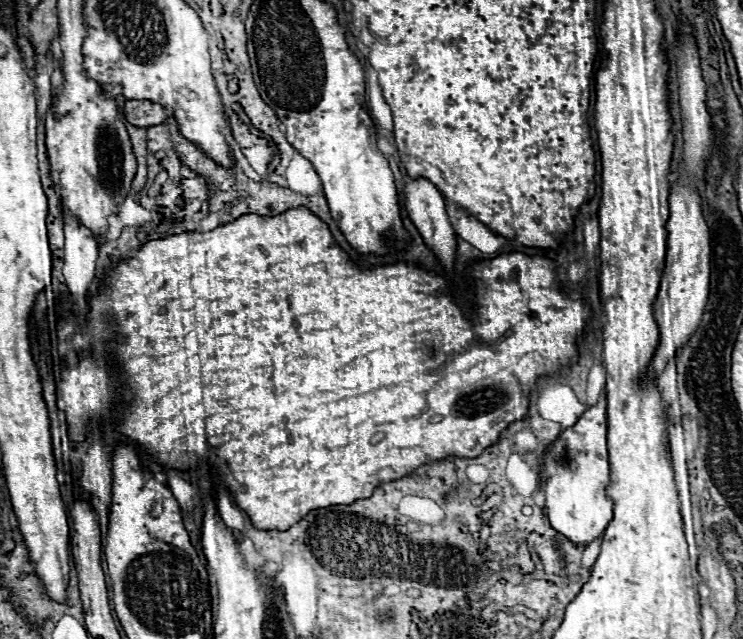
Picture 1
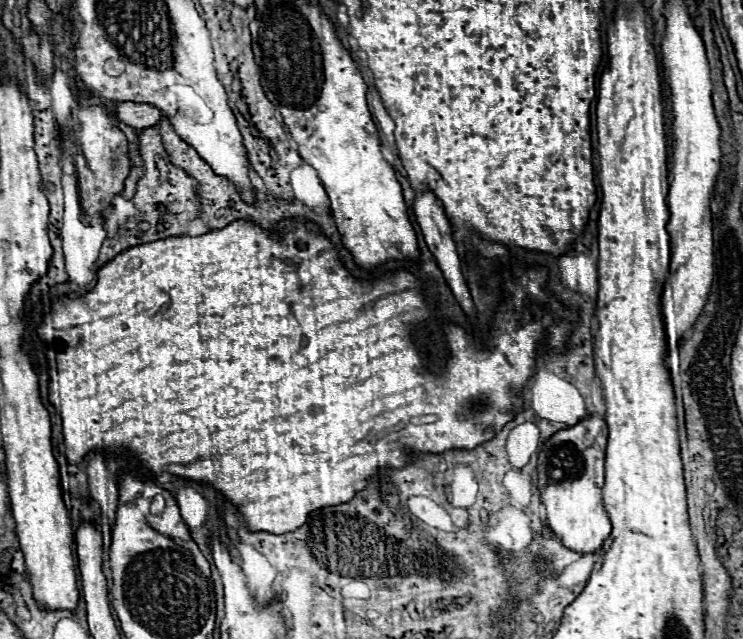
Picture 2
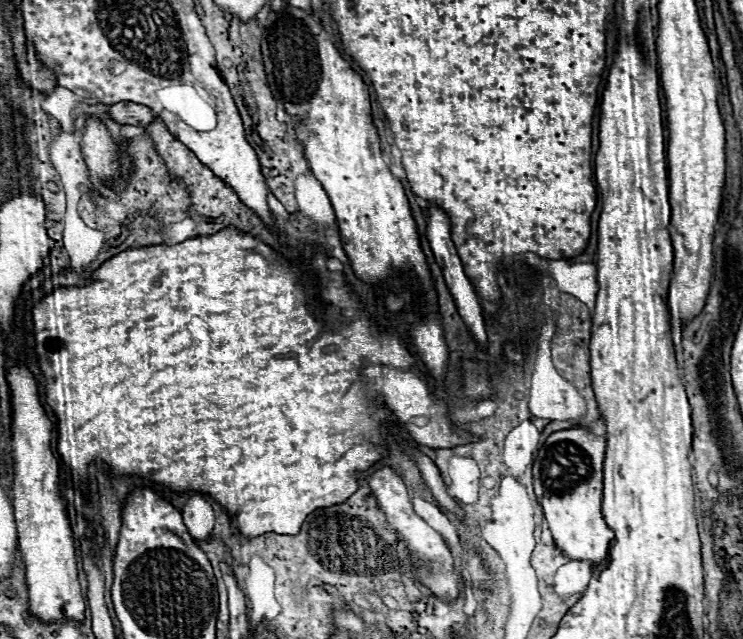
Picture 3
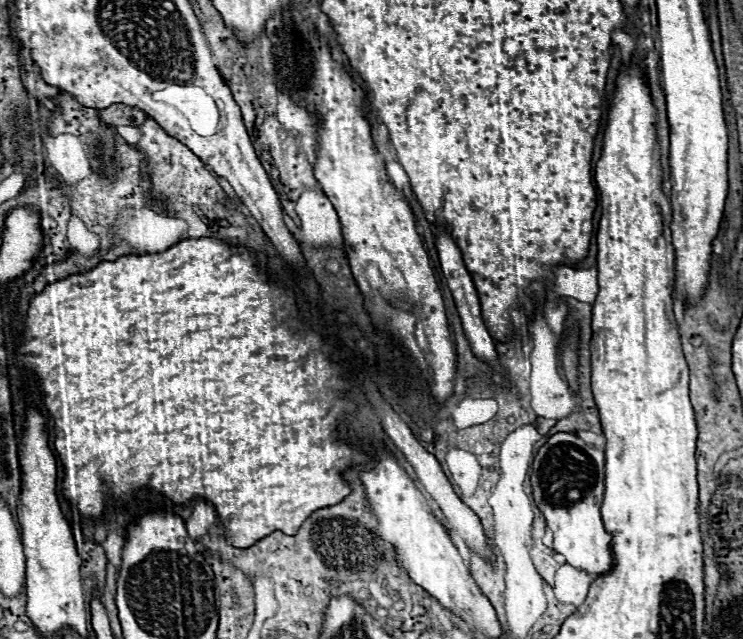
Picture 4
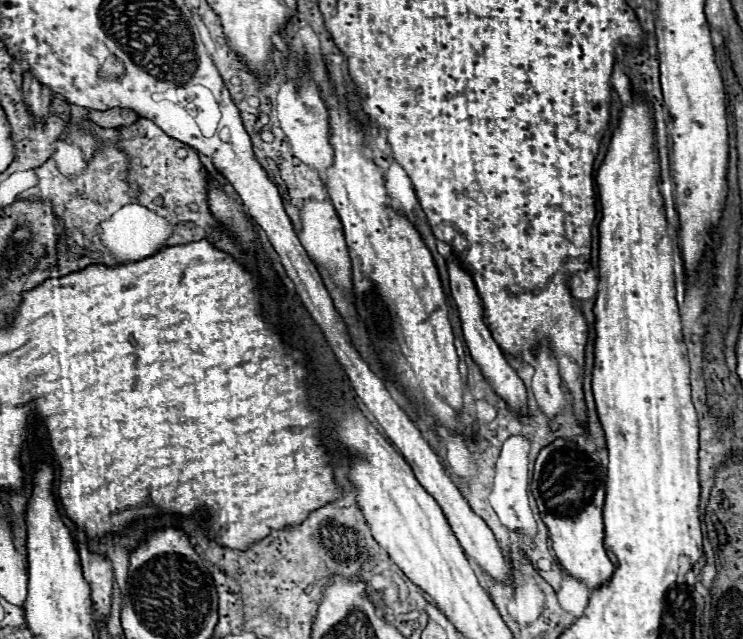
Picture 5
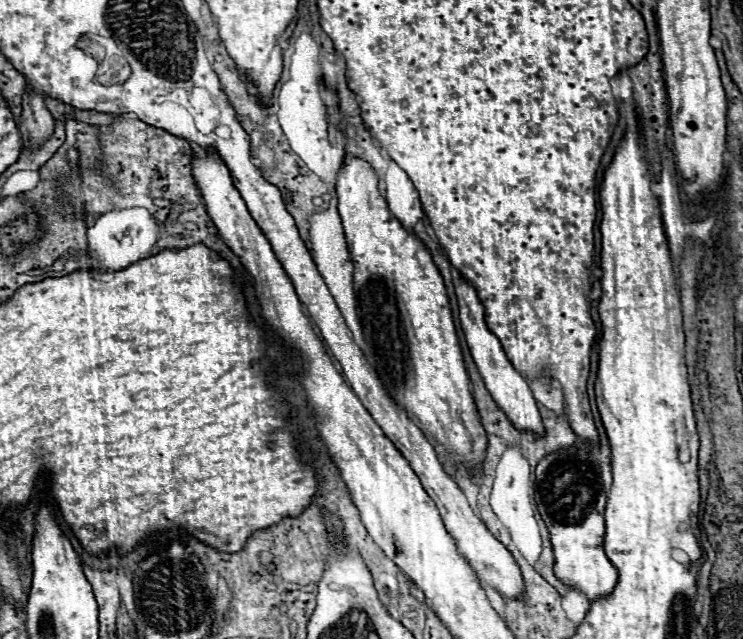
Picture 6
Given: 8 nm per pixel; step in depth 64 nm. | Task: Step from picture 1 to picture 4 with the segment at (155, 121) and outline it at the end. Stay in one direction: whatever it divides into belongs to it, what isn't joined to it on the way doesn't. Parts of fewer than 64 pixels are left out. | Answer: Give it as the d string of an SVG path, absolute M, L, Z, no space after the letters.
M114 104L98 112L98 120L108 126L140 126L146 118L142 110L126 104Z

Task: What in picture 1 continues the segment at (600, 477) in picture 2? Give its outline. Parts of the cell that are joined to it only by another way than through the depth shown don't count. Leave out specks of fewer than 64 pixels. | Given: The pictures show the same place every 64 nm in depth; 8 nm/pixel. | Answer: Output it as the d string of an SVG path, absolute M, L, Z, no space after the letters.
M600 394L596 406L590 406L580 420L562 430L560 436L546 446L542 458L546 516L550 526L564 534L570 542L588 546L600 538L612 520L612 502L606 496L610 484L610 466L606 450L606 396Z

